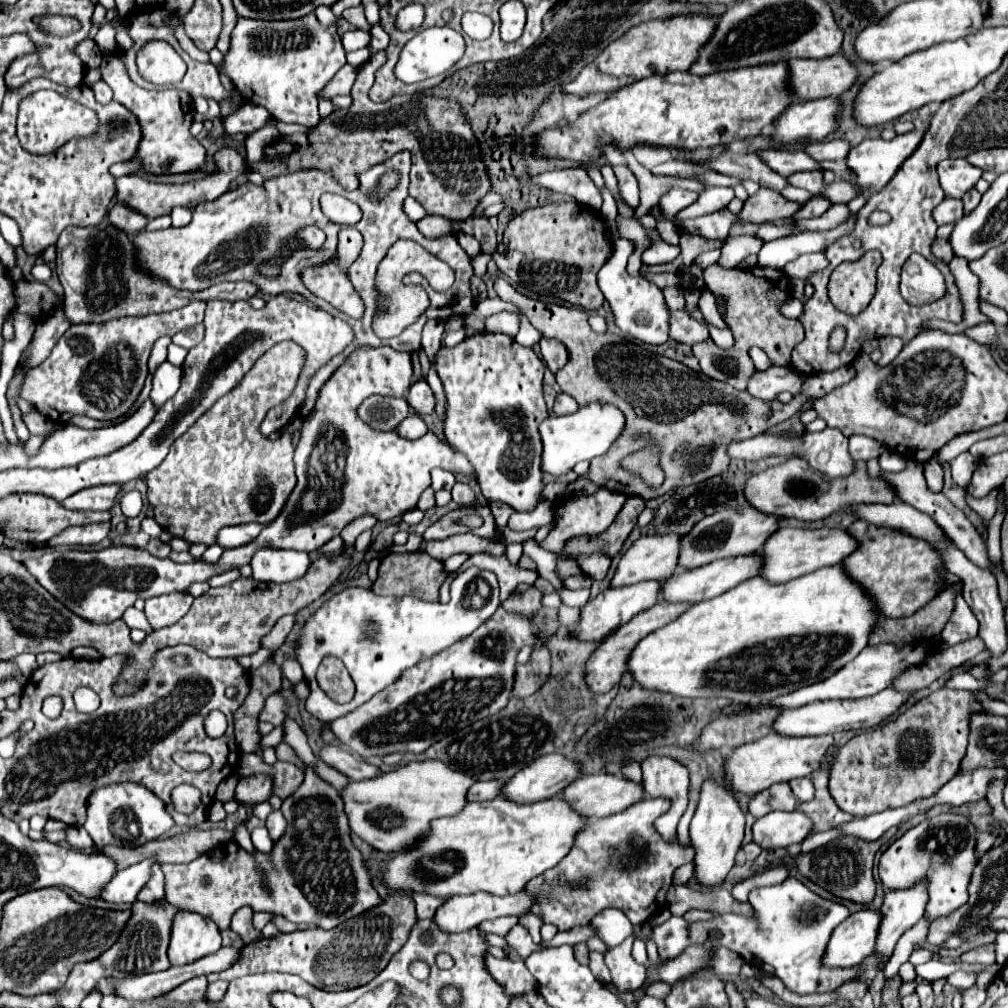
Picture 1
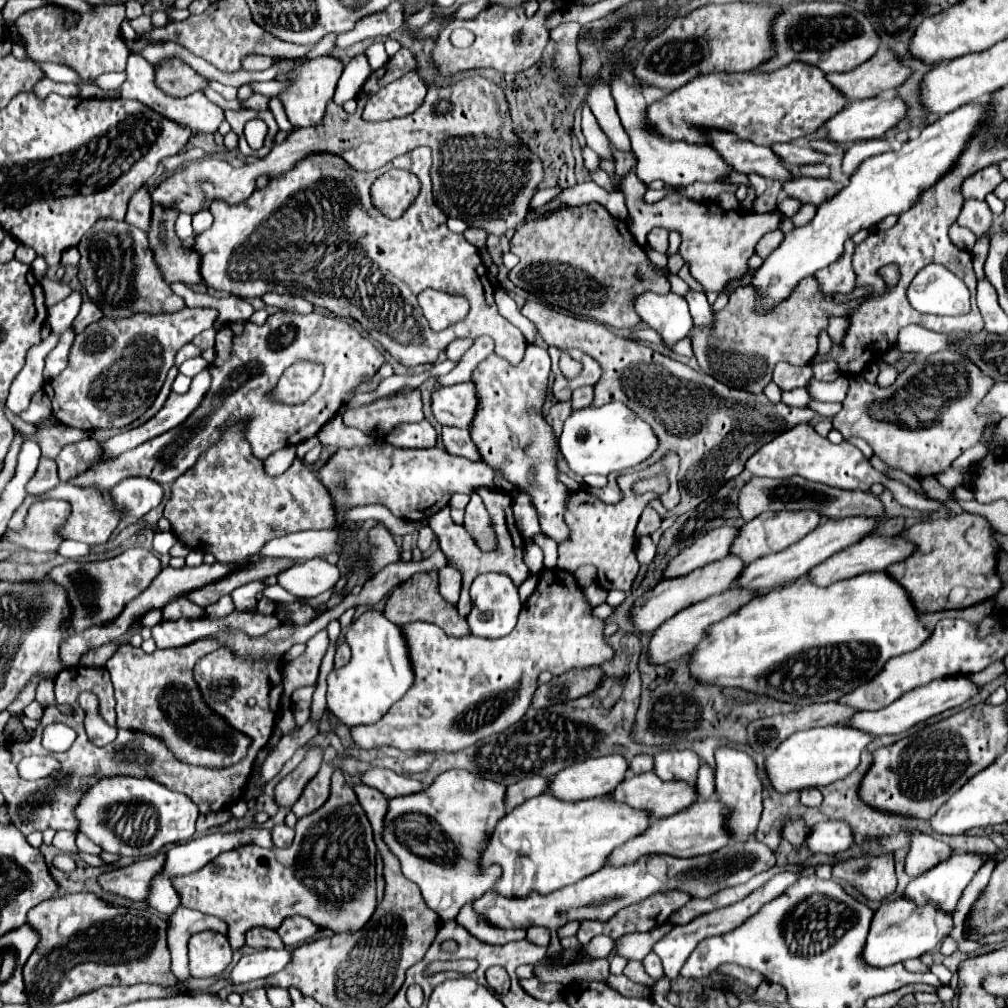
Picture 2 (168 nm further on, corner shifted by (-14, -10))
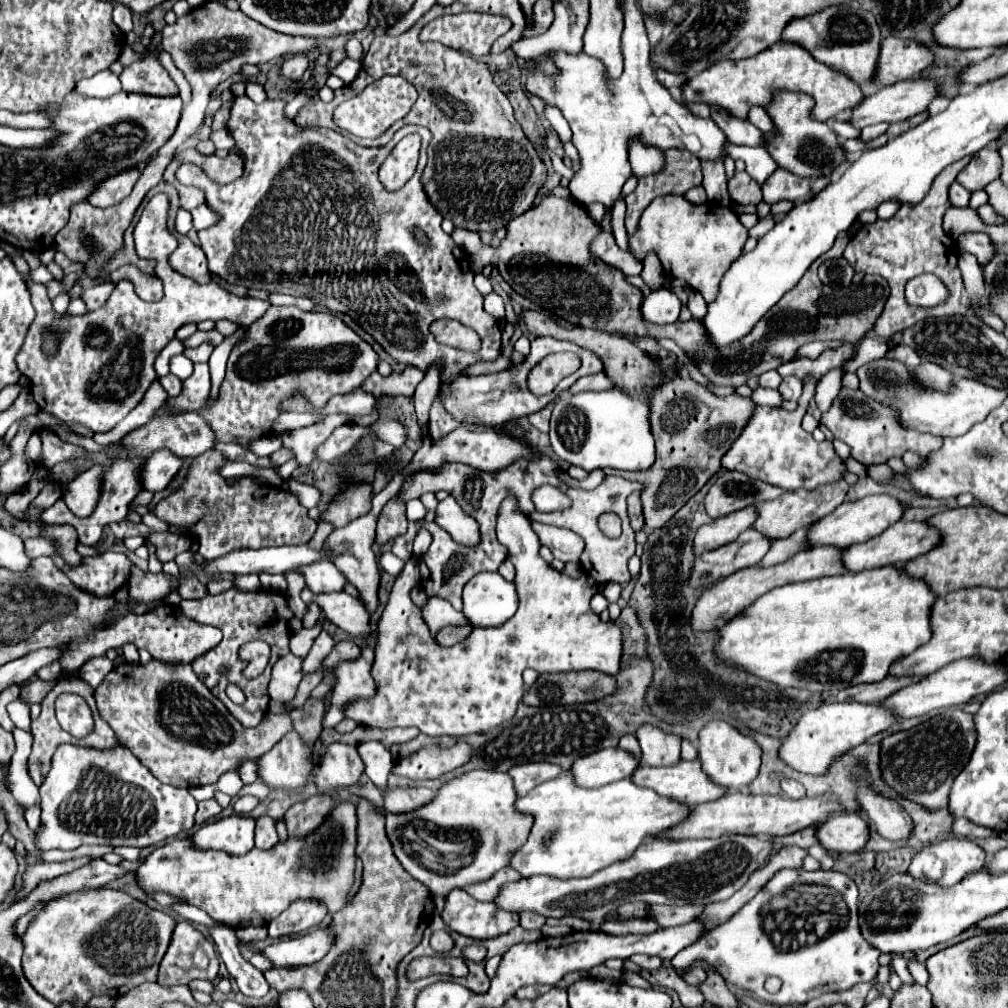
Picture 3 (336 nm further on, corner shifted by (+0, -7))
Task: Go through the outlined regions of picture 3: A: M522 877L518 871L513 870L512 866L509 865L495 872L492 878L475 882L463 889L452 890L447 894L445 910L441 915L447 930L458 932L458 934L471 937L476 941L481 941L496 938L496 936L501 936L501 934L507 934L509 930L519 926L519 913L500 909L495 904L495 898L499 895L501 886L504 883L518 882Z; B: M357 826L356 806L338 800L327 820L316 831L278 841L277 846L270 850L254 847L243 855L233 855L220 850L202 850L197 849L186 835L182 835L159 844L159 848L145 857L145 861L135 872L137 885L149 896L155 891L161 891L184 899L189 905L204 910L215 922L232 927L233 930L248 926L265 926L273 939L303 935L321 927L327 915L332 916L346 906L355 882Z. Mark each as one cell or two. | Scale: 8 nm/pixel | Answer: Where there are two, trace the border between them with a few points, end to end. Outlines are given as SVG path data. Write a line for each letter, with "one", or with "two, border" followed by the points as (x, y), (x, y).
A: two, border (463, 888), (468, 894), (479, 901), (494, 902)
B: two, border (329, 914), (319, 898), (298, 898), (279, 913), (267, 926)

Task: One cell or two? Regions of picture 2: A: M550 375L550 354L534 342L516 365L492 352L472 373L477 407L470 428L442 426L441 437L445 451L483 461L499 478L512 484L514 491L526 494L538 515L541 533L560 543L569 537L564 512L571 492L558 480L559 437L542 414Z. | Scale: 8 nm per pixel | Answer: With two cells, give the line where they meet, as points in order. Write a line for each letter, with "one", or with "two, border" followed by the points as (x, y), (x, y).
A: two, border (469, 429), (469, 437), (481, 459)

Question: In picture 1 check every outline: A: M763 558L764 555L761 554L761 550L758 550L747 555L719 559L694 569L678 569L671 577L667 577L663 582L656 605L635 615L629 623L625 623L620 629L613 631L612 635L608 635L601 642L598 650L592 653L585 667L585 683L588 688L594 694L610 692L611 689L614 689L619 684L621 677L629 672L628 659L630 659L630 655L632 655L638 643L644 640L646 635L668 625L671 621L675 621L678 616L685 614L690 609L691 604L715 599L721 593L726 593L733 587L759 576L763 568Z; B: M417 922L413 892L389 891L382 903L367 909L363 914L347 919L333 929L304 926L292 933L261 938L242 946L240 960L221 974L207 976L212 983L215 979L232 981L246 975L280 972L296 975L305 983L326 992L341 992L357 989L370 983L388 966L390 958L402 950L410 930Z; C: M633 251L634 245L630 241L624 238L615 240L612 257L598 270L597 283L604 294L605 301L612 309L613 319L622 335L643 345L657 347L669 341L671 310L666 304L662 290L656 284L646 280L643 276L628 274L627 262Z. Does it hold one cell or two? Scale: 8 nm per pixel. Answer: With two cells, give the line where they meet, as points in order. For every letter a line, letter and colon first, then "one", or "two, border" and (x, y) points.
A: two, border (657, 602), (666, 600), (668, 602), (685, 601), (691, 603)
B: one
C: one

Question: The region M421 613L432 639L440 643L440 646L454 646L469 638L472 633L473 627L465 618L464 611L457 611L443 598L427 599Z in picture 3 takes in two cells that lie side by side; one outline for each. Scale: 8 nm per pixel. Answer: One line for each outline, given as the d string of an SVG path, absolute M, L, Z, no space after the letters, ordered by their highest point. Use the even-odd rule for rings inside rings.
M443 598L427 599L427 603L421 608L421 613L434 641L437 641L440 629L471 625L471 622L465 618L464 611L457 611Z
M458 626L458 627L447 627L440 629L437 634L437 642L440 646L451 647L464 639L469 638L469 634L472 633L473 627L471 626Z

